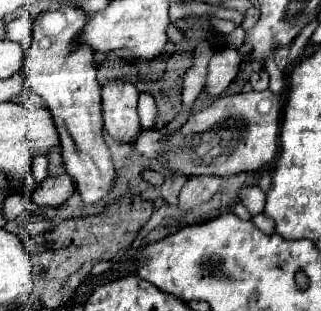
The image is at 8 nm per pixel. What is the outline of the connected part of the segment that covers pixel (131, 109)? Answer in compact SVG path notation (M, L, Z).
M115 83L103 87L105 131L119 143L135 143L141 133L137 115L139 91L131 83Z

